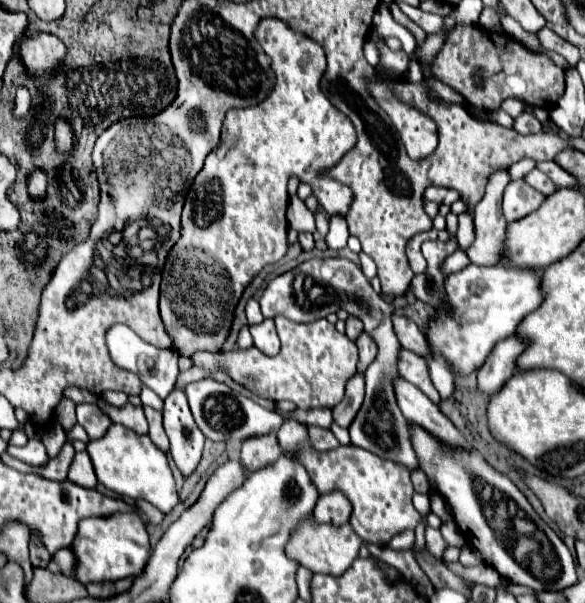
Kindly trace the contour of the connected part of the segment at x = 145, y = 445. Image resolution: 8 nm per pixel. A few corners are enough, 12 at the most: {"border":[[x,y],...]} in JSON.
{"border":[[113,424],[91,440],[97,480],[169,514],[179,504],[169,458]]}

